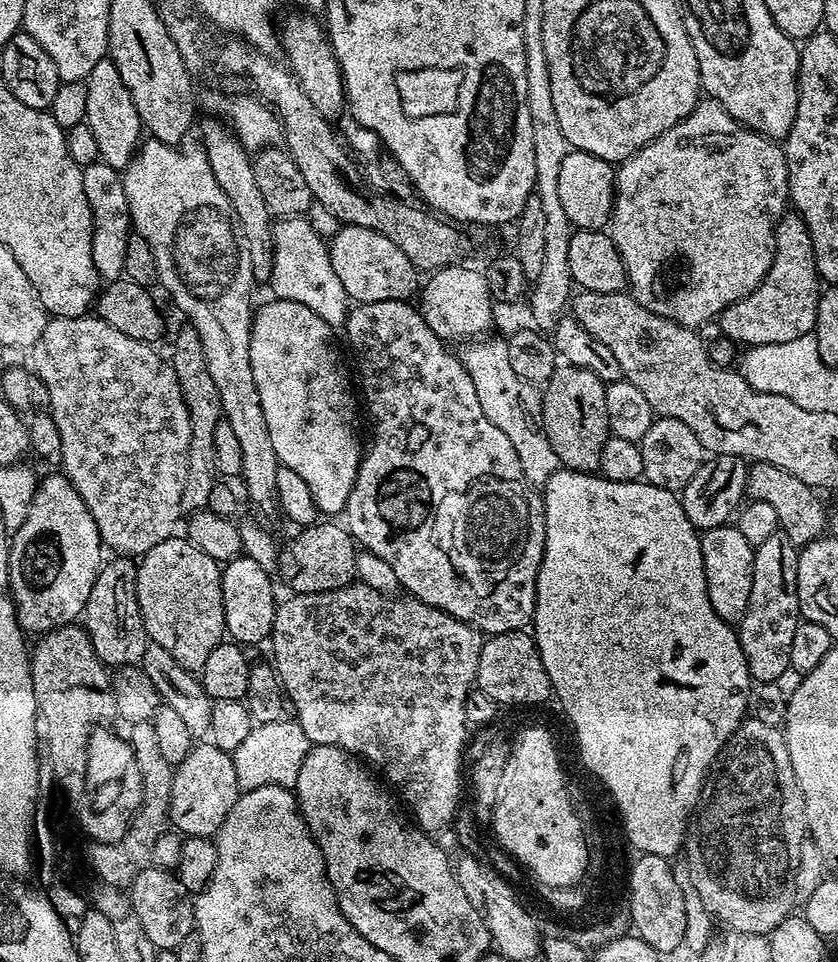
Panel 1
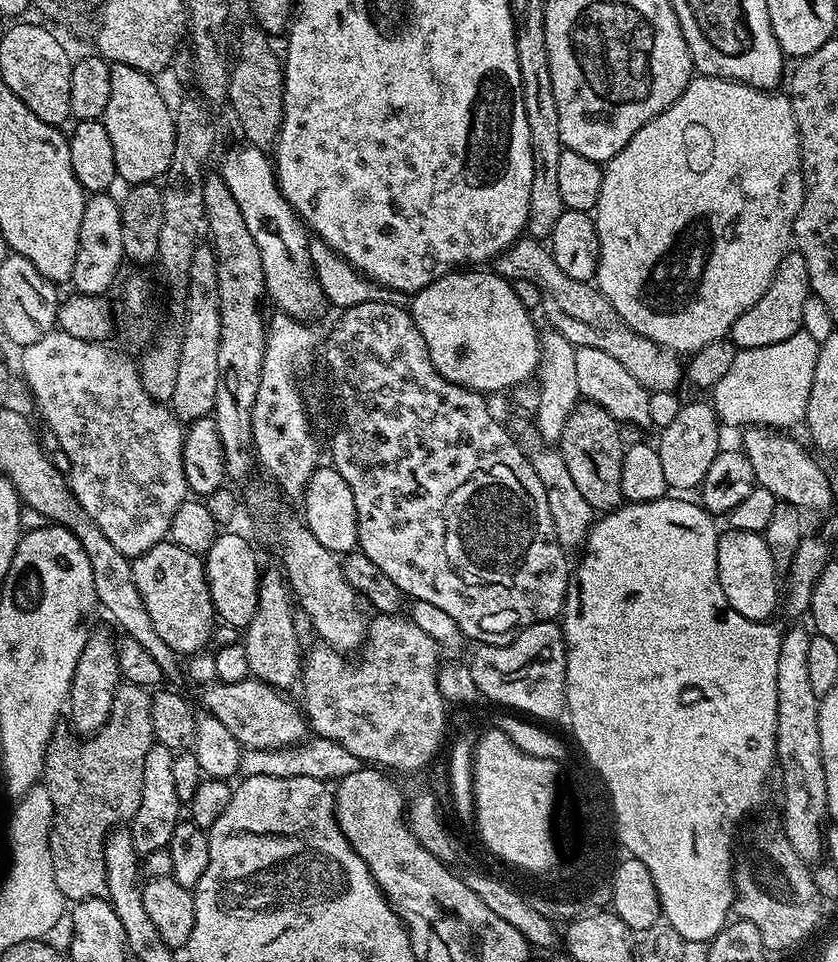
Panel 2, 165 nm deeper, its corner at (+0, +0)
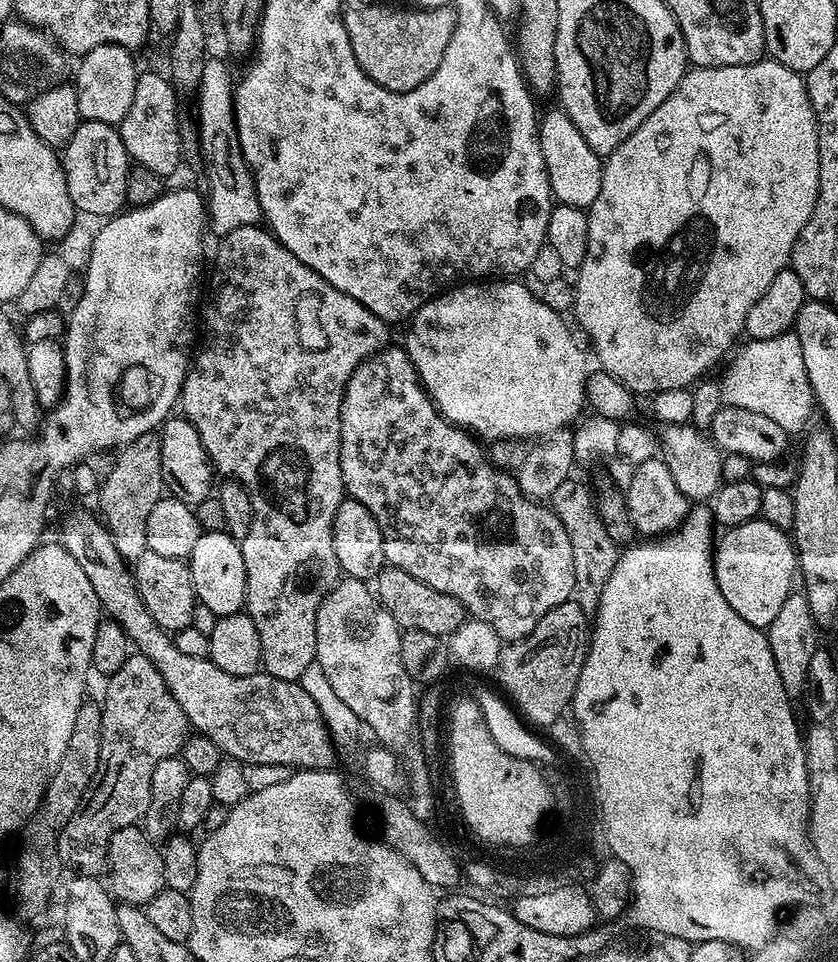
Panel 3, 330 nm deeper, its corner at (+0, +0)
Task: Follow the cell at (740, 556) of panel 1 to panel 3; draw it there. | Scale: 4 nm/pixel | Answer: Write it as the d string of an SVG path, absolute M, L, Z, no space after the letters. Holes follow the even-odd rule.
M759 518L750 522L742 522L742 526L734 526L723 533L724 537L719 537L714 548L712 565L714 574L718 582L718 590L722 590L722 598L730 602L734 614L742 618L745 622L750 622L750 626L763 628L765 630L774 622L774 617L778 614L778 609L782 602L786 602L788 595L794 591L794 585L798 580L798 553L796 545L789 533L782 531L778 526L770 526L770 522Z

